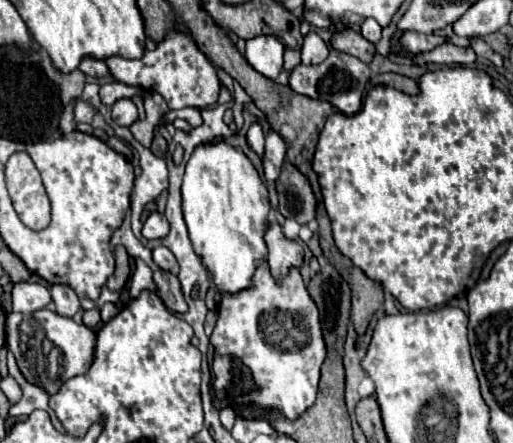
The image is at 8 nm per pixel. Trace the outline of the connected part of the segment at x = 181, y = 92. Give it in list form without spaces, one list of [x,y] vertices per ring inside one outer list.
[[[169,32],[161,44],[151,52],[147,50],[143,58],[139,60],[125,60],[121,56],[113,56],[107,60],[107,66],[111,68],[111,76],[117,82],[129,84],[129,86],[143,86],[143,90],[159,92],[171,110],[179,110],[185,106],[193,108],[209,108],[217,104],[219,98],[219,78],[213,68],[213,64],[207,60],[207,56],[195,46],[191,36],[187,32]]]

